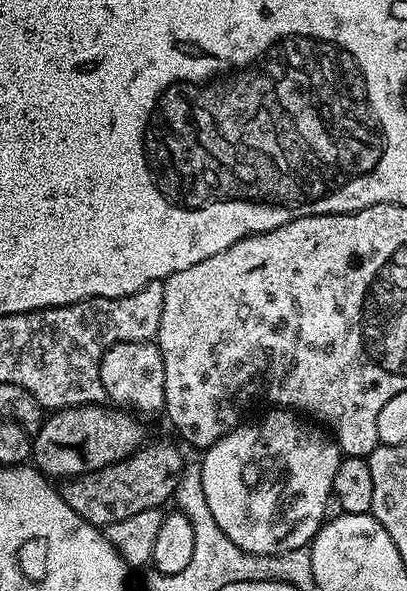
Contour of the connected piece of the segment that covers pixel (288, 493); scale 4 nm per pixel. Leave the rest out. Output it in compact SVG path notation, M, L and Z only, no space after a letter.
M274 407L269 411L271 413L264 414L259 421L254 421L251 425L243 423L228 435L221 437L216 444L211 445L209 449L201 454L200 464L202 467L204 496L208 501L212 516L216 519L216 525L220 527L220 530L224 531L232 543L244 552L251 553L254 556L281 557L283 553L287 553L288 551L307 548L317 535L320 526L327 520L328 512L326 513L326 504L331 504L334 480L336 479L336 467L340 467L344 454L339 449L337 441L334 440L329 432L323 431L317 424L303 419L297 412L281 407Z

